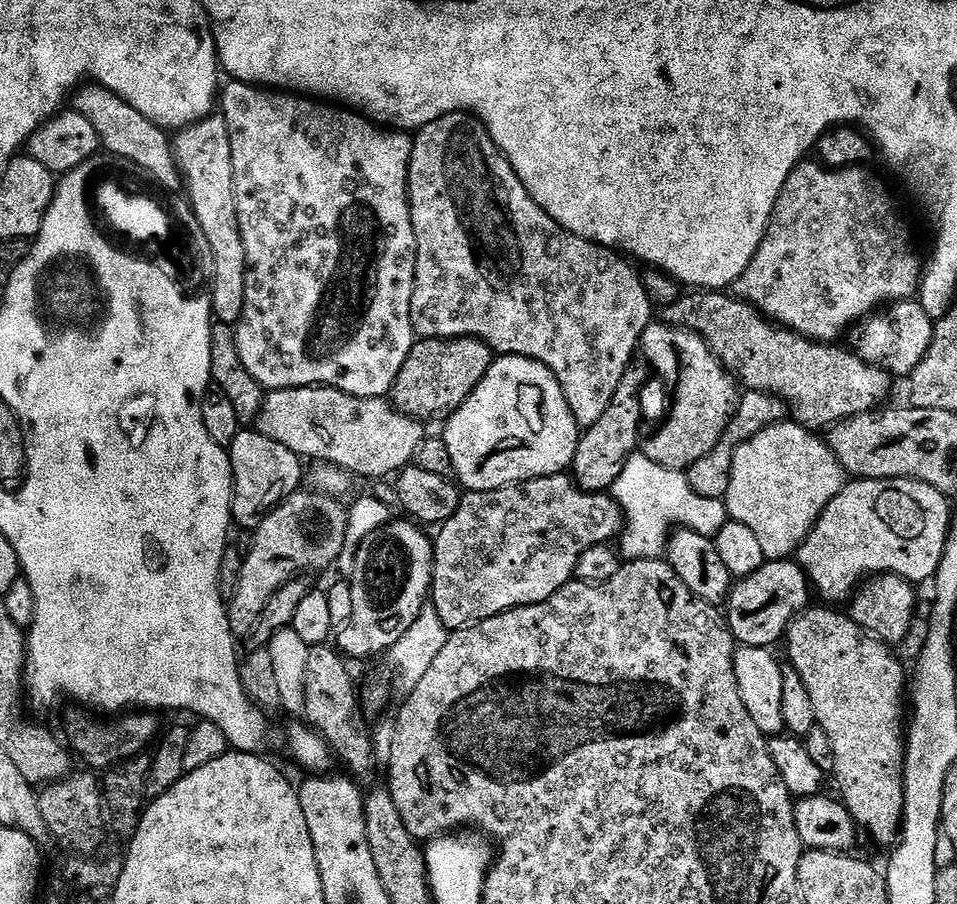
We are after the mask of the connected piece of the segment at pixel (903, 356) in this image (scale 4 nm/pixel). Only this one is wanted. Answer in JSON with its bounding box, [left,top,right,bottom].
[854,299,934,378]

